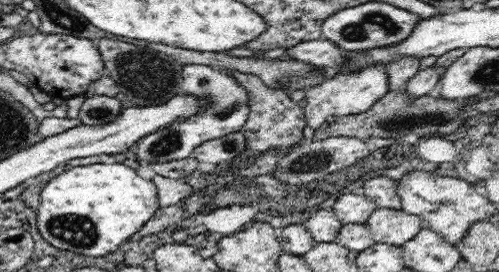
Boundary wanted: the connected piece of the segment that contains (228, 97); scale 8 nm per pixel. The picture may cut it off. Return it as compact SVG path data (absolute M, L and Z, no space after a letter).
M184 64L182 65L182 84L183 92L194 96L209 96L213 100L213 105L203 113L186 119L182 122L172 123L162 130L153 132L137 142L138 154L132 158L136 167L140 163L147 162L152 164L168 164L174 160L184 160L194 154L194 149L207 140L222 138L230 132L241 130L248 120L249 93L244 87L238 85L238 81L228 75L220 68L206 66L203 64Z

